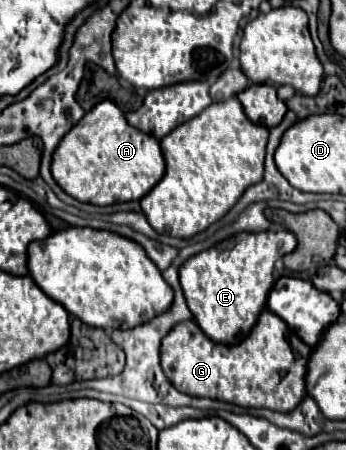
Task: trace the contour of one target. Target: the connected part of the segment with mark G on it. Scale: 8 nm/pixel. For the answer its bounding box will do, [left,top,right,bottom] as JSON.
[161,311,311,413]

